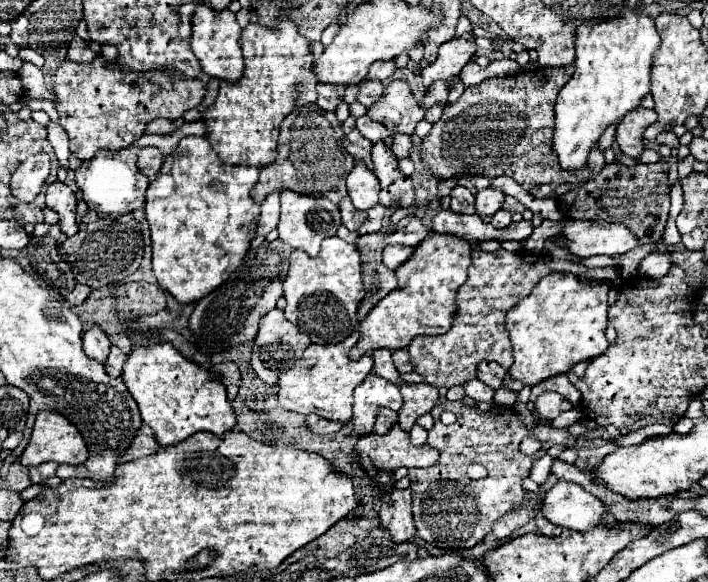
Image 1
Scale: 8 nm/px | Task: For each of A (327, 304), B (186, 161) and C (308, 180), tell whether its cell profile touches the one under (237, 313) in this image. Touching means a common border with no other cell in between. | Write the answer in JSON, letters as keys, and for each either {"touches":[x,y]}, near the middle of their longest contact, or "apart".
{"A":{"touches":[287,272]},"B":{"touches":[209,293]},"C":"apart"}

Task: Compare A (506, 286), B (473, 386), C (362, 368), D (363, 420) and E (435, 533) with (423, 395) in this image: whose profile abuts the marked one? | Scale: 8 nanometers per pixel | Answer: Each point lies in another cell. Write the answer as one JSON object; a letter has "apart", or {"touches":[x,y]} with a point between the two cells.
{"A":{"touches":[431,384]},"B":"apart","C":"apart","D":{"touches":[401,398]},"E":{"touches":[435,406]}}

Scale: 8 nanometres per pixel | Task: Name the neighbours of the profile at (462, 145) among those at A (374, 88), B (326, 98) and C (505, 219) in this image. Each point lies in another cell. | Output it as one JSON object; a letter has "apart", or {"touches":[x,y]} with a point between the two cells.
{"A":"apart","B":"apart","C":"apart"}

